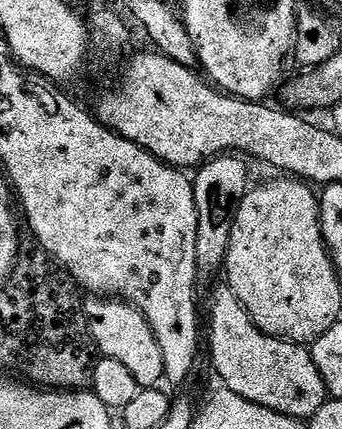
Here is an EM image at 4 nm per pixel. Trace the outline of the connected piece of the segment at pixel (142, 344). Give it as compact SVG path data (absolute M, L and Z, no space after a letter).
M93 296L86 301L85 315L89 317L89 335L93 337L96 353L101 358L119 360L119 364L125 365L143 388L157 388L162 385L165 361L159 348L159 340L155 340L151 324L147 324L145 317L134 306L112 298Z

